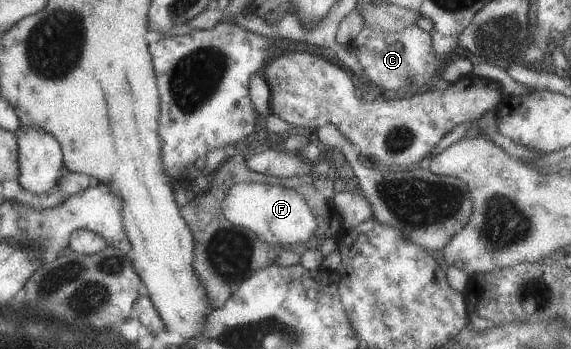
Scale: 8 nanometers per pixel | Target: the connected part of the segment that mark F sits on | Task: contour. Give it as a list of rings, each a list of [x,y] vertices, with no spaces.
[[[234,183],[221,200],[222,216],[233,225],[248,229],[256,238],[282,248],[308,240],[316,230],[314,217],[294,189],[266,183]]]

